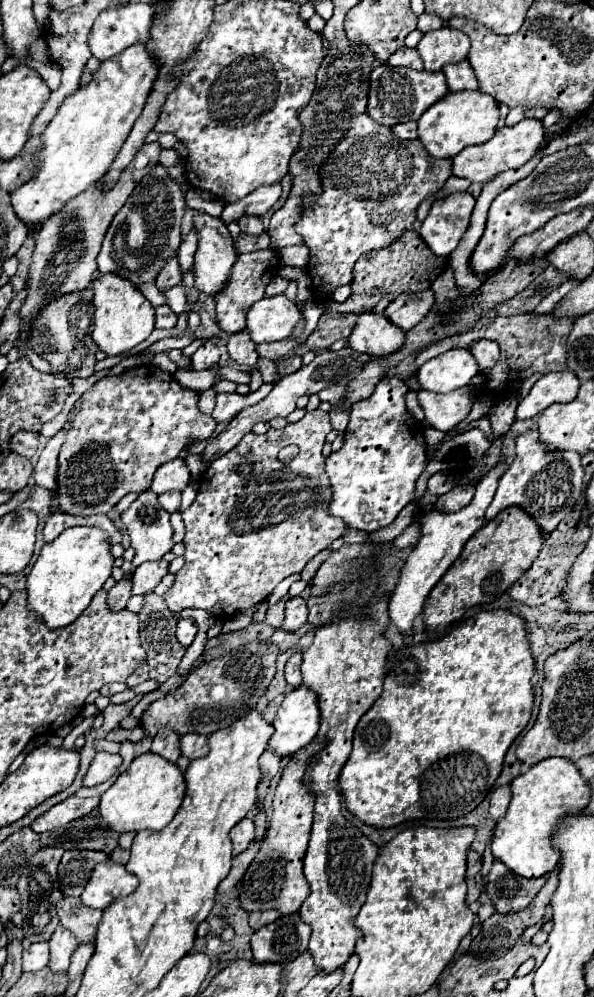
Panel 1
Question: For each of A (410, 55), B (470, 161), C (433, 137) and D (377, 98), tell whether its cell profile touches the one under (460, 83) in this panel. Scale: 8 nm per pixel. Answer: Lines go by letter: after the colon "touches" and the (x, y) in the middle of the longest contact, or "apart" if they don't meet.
A: apart
B: apart
C: touches (463, 90)
D: touches (446, 80)

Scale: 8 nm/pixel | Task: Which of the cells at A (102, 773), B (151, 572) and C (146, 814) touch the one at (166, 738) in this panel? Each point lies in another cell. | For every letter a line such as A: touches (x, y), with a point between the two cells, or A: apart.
A: apart
B: apart
C: touches (161, 756)

